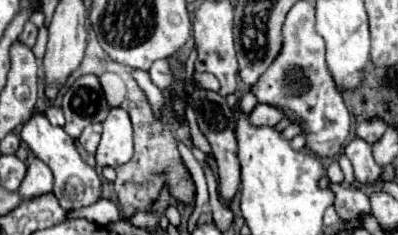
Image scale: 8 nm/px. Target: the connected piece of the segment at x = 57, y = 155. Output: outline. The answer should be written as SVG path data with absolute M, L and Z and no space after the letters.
M34 112L22 126L20 138L28 144L36 158L40 158L54 174L54 194L66 210L78 210L82 206L90 206L100 198L102 182L98 174L82 160L80 152L74 146L74 140L60 128L52 126L42 112Z

